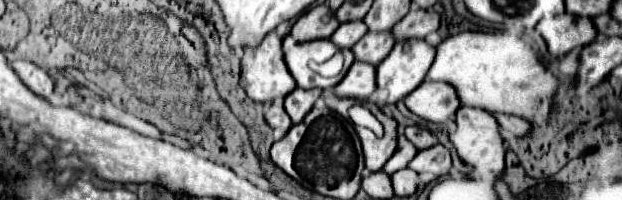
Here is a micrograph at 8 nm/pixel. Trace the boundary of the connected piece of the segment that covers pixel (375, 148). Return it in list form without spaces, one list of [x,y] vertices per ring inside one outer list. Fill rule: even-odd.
[[[378,109],[378,121],[384,125],[384,137],[378,139],[370,131],[366,135],[360,135],[368,171],[380,171],[384,167],[384,163],[394,155],[396,143],[398,143],[398,135],[396,135],[398,125],[396,125],[394,117],[388,117]]]

